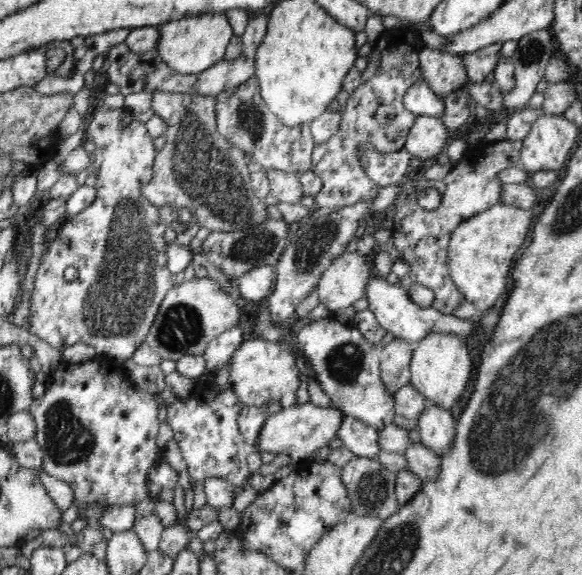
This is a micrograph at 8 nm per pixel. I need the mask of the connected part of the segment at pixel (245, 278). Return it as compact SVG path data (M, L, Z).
M261 265L237 277L236 286L245 299L261 301L272 292L275 279L273 267Z

